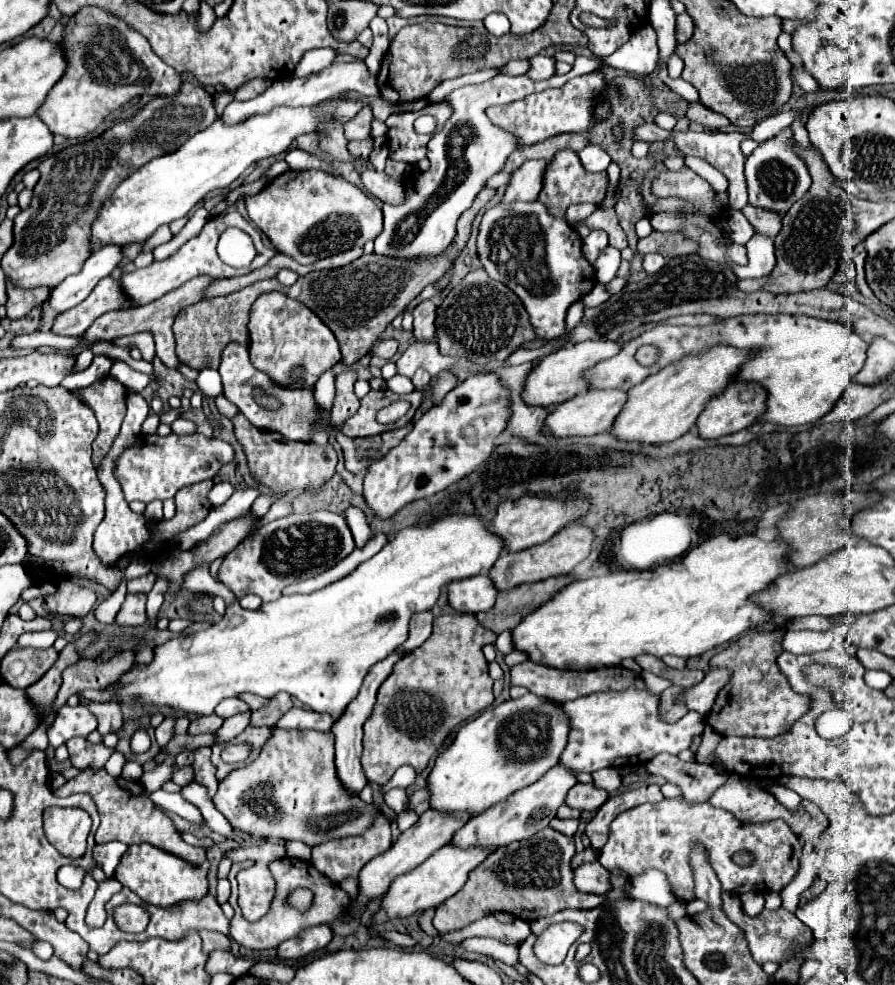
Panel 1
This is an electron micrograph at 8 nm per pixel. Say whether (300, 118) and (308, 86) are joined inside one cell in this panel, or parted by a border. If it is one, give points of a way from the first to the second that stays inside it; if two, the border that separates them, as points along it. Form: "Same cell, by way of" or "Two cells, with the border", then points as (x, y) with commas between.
Two cells, with the border (261, 116), (272, 113), (273, 109), (282, 108), (282, 106), (292, 108), (318, 106), (318, 104), (332, 99)

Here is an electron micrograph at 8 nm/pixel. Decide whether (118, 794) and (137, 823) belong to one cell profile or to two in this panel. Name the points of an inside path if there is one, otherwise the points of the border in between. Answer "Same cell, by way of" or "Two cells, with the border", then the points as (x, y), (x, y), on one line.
Same cell, by way of (125, 807)

